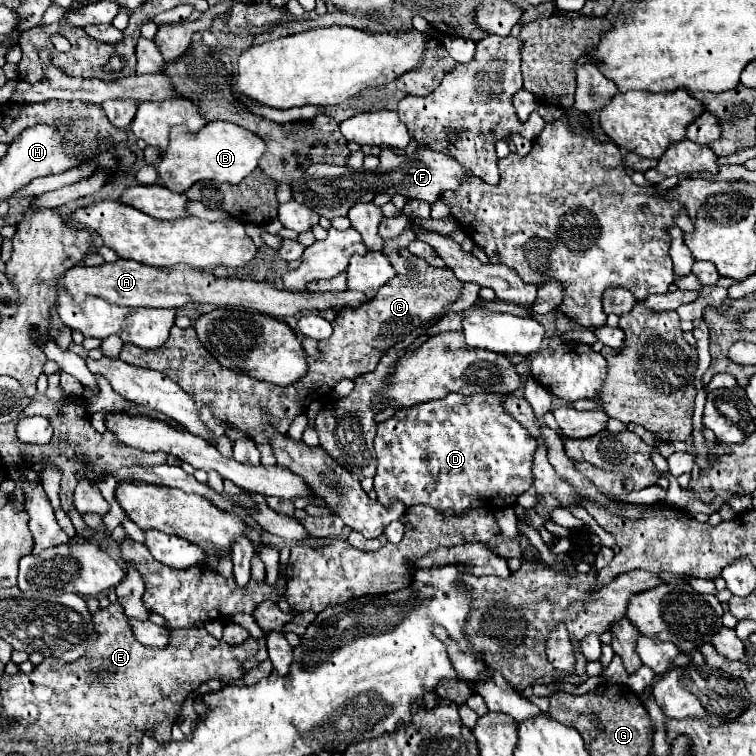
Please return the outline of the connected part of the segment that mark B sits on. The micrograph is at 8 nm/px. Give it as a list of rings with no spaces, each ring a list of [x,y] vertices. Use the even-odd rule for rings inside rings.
[[[228,121],[206,123],[206,127],[196,133],[186,131],[186,127],[172,127],[168,149],[164,151],[158,165],[158,177],[162,185],[174,193],[184,193],[194,183],[206,179],[236,185],[258,167],[258,159],[264,151],[266,145],[258,135]]]

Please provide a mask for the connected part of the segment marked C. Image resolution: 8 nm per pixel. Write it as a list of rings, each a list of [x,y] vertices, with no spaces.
[[[406,247],[399,249],[398,253],[406,259],[406,263],[410,263],[410,267],[414,267],[414,275],[398,275],[392,281],[388,281],[376,293],[376,297],[360,309],[346,309],[338,313],[332,321],[332,337],[328,337],[326,341],[318,341],[318,351],[322,353],[322,359],[308,355],[308,371],[302,379],[298,379],[298,383],[278,387],[220,367],[218,361],[214,361],[214,357],[198,341],[196,331],[192,327],[172,327],[168,341],[162,347],[150,351],[124,343],[120,359],[168,375],[198,403],[198,409],[208,405],[214,417],[218,417],[222,423],[238,427],[256,443],[270,443],[270,439],[266,439],[268,425],[274,425],[276,431],[284,435],[292,419],[304,413],[304,409],[312,401],[316,401],[316,397],[328,395],[340,379],[356,379],[358,375],[372,373],[380,361],[380,355],[388,347],[408,337],[418,325],[424,325],[428,319],[434,319],[442,309],[450,307],[458,299],[462,291],[462,281],[456,279],[456,275],[450,269],[436,269],[426,265]]]

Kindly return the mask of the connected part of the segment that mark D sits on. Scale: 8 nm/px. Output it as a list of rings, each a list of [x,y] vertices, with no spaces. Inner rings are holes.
[[[450,393],[438,401],[396,411],[388,421],[378,425],[374,439],[378,457],[374,489],[384,507],[392,505],[394,501],[402,501],[404,505],[424,503],[438,511],[454,509],[456,513],[462,513],[468,507],[486,507],[490,511],[512,507],[512,497],[518,497],[532,487],[532,455],[536,447],[536,439],[530,437],[528,431],[504,411],[500,395],[482,393],[464,397]]]

